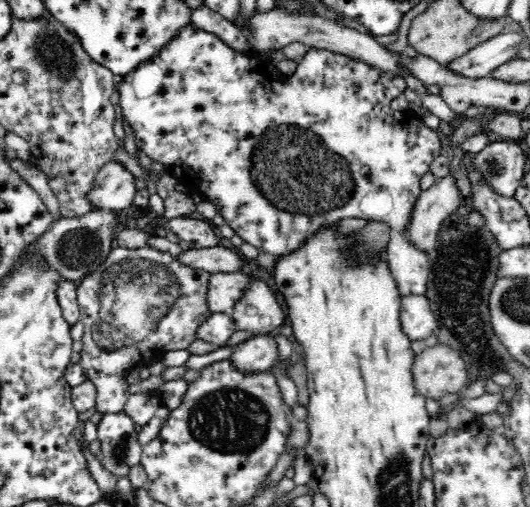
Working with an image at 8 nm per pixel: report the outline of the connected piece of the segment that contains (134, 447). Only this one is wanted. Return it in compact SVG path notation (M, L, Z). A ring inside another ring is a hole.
M123 410L102 413L97 426L97 438L101 443L101 464L117 477L129 472L131 466L140 464L142 449L135 421Z

